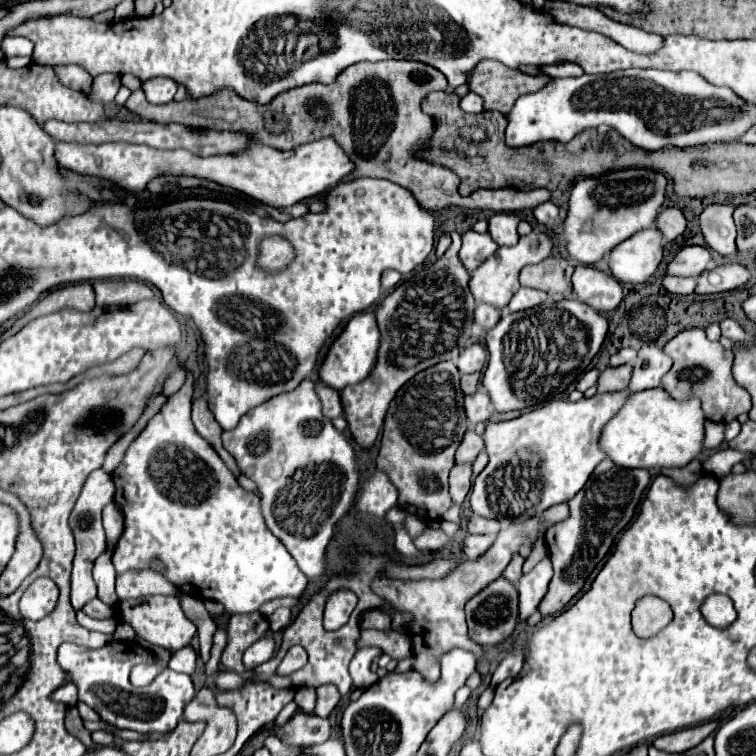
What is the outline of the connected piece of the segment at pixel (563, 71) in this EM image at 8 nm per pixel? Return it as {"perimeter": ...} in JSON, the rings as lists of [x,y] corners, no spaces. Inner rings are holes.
{"perimeter":[[[558,63],[558,65],[544,67],[544,73],[550,75],[551,78],[562,78],[579,77],[584,74],[584,71],[580,69],[580,65],[574,65],[574,63]]]}

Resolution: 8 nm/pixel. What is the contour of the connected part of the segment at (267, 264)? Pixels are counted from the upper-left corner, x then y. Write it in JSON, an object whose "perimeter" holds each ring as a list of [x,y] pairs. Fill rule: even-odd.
{"perimeter":[[[264,237],[256,265],[266,273],[278,273],[284,271],[294,261],[294,257],[294,247],[284,237]]]}

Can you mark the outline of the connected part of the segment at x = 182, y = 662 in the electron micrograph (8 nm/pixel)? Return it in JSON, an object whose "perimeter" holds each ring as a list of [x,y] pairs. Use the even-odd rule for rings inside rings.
{"perimeter":[[[184,647],[175,651],[168,663],[170,669],[182,671],[182,673],[192,673],[196,667],[196,651],[192,647]]]}

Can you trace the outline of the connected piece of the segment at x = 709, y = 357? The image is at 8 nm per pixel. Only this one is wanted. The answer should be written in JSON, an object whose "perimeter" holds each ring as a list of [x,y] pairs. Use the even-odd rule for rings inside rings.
{"perimeter":[[[686,329],[680,331],[674,339],[670,339],[664,345],[664,353],[672,357],[674,365],[664,375],[664,389],[676,399],[676,401],[688,401],[688,399],[700,399],[702,411],[706,411],[706,419],[716,423],[728,423],[734,421],[738,415],[750,411],[750,395],[746,389],[736,385],[732,377],[732,361],[734,353],[724,349],[718,341],[710,341],[704,333],[704,329]]]}

